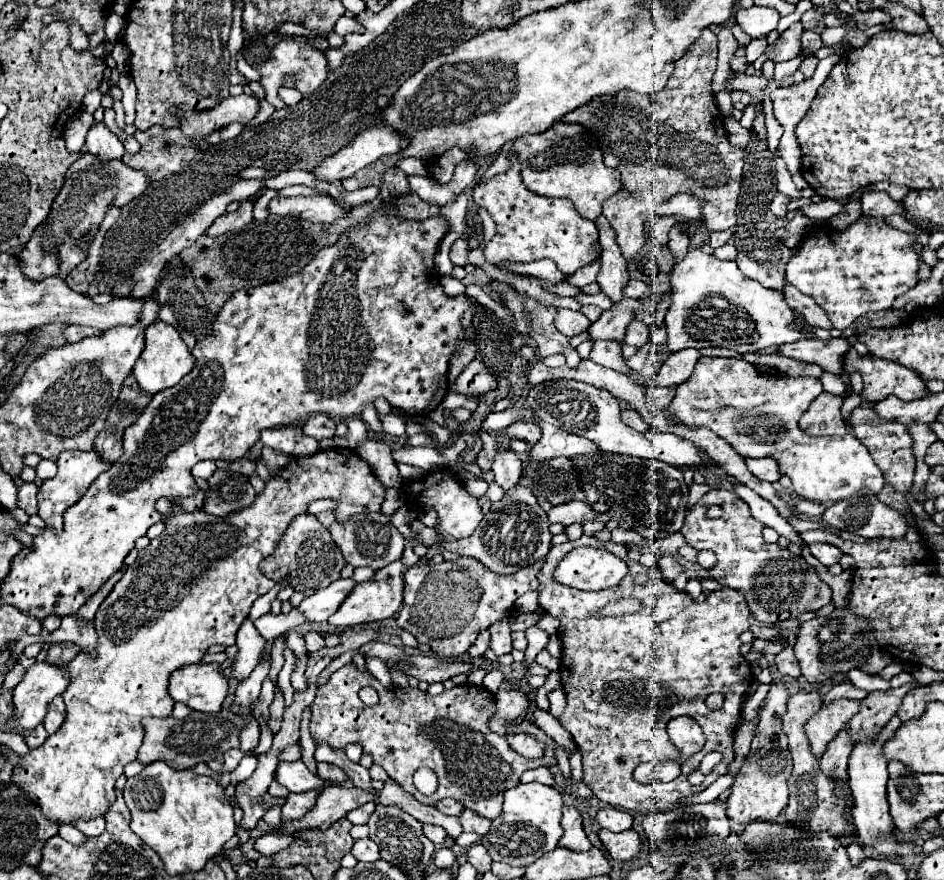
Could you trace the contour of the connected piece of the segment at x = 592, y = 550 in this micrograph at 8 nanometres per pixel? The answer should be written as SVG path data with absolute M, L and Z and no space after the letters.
M576 547L560 561L554 577L576 589L600 591L620 583L626 573L628 565L614 553L598 547Z

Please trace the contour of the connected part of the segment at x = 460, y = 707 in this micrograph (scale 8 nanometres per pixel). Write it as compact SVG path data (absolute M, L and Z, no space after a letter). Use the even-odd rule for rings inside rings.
M352 663L344 665L328 683L316 689L316 699L310 705L310 733L316 743L326 743L334 749L346 749L346 745L356 743L364 753L372 755L374 763L386 769L386 773L410 791L422 805L432 805L444 797L460 801L466 809L480 817L496 819L502 811L502 795L506 789L520 783L520 775L526 769L540 765L554 765L554 741L542 733L532 721L524 719L522 725L510 727L506 735L496 735L488 729L488 719L494 713L494 695L476 685L452 687L436 697L420 689L400 689L382 687L376 677L358 671ZM362 687L374 687L380 701L374 707L366 707L358 691ZM516 733L532 733L544 743L544 755L538 759L526 759L508 745L508 737ZM420 767L430 767L438 777L438 791L434 795L422 795L414 783L412 775Z

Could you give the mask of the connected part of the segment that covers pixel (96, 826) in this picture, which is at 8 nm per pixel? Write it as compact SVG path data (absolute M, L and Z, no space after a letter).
M94 817L94 819L78 819L74 821L74 827L80 829L86 837L96 837L104 831L104 817Z

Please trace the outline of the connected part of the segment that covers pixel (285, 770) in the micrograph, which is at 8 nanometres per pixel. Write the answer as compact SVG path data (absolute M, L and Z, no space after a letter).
M280 761L276 769L276 781L294 793L318 789L324 785L324 781L312 775L302 761Z

